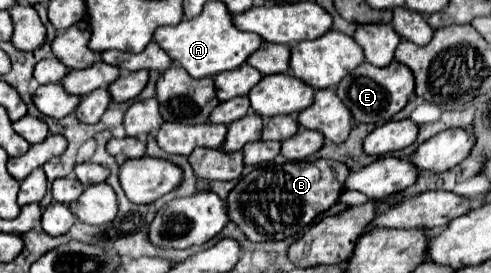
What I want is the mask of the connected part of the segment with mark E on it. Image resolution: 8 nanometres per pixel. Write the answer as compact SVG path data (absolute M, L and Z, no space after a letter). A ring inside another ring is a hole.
M364 62L354 72L350 72L336 88L336 94L350 110L352 118L360 124L374 124L374 126L392 120L406 106L408 96L412 92L414 92L414 76L410 68L404 68L404 64L396 64L396 62L390 62L384 68L376 68Z

